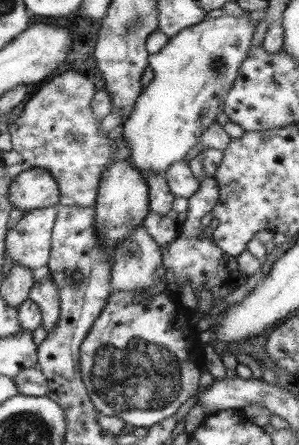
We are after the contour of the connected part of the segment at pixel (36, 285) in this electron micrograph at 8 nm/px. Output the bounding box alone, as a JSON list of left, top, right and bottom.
[28,277,60,333]

